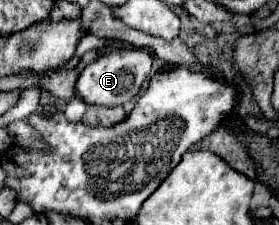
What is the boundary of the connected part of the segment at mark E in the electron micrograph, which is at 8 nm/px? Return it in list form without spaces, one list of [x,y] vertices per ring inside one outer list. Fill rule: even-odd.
[[[112,47],[110,53],[104,51],[98,61],[82,69],[80,79],[76,83],[76,95],[88,105],[102,105],[102,107],[126,105],[134,95],[138,95],[144,79],[150,75],[150,67],[152,67],[152,55],[146,49]]]

